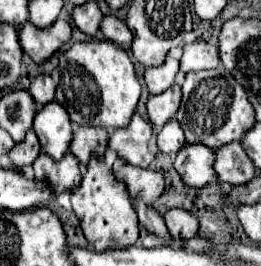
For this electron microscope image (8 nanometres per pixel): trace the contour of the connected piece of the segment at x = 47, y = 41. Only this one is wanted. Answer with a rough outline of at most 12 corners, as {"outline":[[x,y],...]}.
{"outline":[[64,19],[50,29],[36,29],[26,21],[18,29],[24,53],[44,63],[72,27]]}

